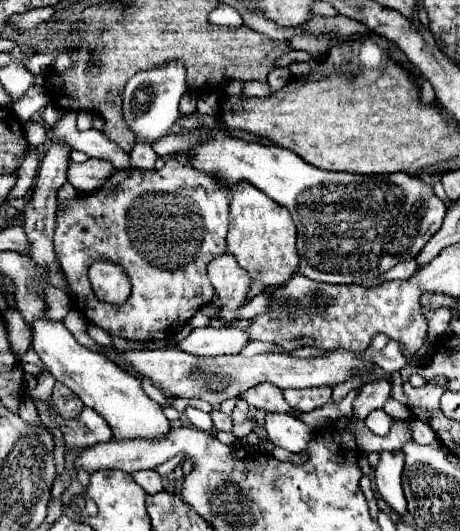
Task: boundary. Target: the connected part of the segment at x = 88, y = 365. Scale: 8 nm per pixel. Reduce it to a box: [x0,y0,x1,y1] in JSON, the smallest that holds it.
[31,316,171,440]

